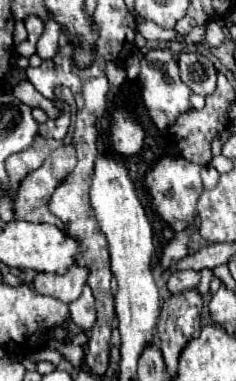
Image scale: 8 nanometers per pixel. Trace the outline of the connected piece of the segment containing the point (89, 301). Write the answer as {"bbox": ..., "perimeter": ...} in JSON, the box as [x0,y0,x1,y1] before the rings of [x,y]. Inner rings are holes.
{"bbox":[69,286,97,332],"perimeter":[[[83,286],[83,294],[75,302],[69,304],[69,316],[81,330],[85,330],[85,332],[91,330],[91,326],[97,318],[97,312],[95,312],[95,298],[93,298],[89,286]]]}

